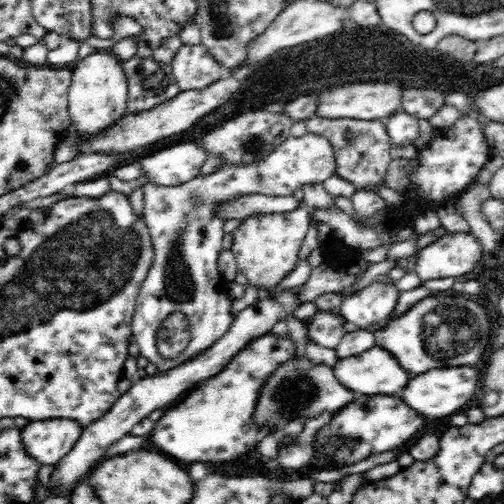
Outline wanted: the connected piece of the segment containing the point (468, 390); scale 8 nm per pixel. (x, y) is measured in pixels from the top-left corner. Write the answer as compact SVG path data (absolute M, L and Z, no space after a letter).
M442 368L442 370L432 370L420 376L414 376L408 380L408 384L402 388L402 400L408 404L408 408L416 410L418 414L426 418L442 418L448 414L458 412L472 400L474 390L479 385L481 370L476 368Z

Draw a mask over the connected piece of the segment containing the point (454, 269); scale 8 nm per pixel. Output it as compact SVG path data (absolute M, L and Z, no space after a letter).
M471 232L469 235L449 233L448 236L438 238L436 242L432 242L415 254L414 275L419 282L462 276L462 274L470 272L475 266L479 266L483 257L484 254L481 252L480 245Z

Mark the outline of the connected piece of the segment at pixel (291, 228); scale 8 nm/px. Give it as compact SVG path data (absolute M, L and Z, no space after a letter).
M304 200L298 201L298 204L289 211L269 213L254 213L243 218L238 227L231 232L232 242L231 250L237 270L248 278L248 284L260 288L260 291L266 289L276 289L276 283L279 283L287 274L290 274L298 263L298 250L302 246L302 241L306 238L308 225L311 223L311 209Z

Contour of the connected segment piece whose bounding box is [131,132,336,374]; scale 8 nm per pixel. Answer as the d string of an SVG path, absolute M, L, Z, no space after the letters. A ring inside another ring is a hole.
M307 132L300 138L289 136L276 148L274 152L265 157L264 160L256 164L238 164L237 166L219 166L216 171L205 177L196 177L186 184L176 186L158 186L149 182L143 186L143 219L147 226L152 246L153 261L146 278L141 284L141 290L135 302L135 311L131 324L131 332L138 342L139 352L147 358L150 364L155 366L155 373L166 372L172 368L178 368L186 360L192 360L200 356L206 349L214 346L220 340L234 322L235 314L232 311L232 300L227 295L227 291L220 292L220 298L206 300L202 296L208 296L208 292L216 292L210 288L216 288L222 280L222 274L218 272L218 256L222 252L222 223L223 218L215 215L215 206L222 200L232 195L260 193L261 195L282 196L290 195L294 188L302 188L306 183L323 183L328 178L336 174L336 155L333 152L332 144L328 138L318 133ZM173 312L183 312L190 322L191 340L186 350L174 358L174 360L164 360L156 350L156 331L161 322L168 318Z

